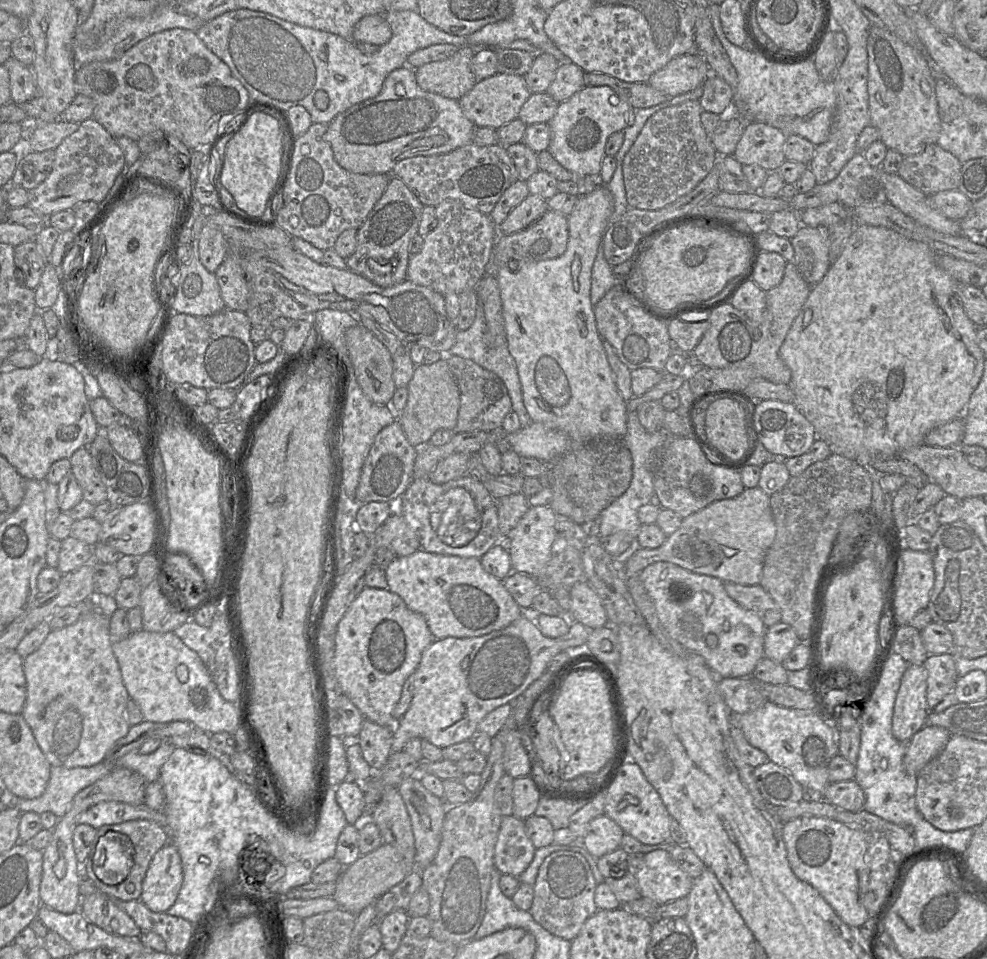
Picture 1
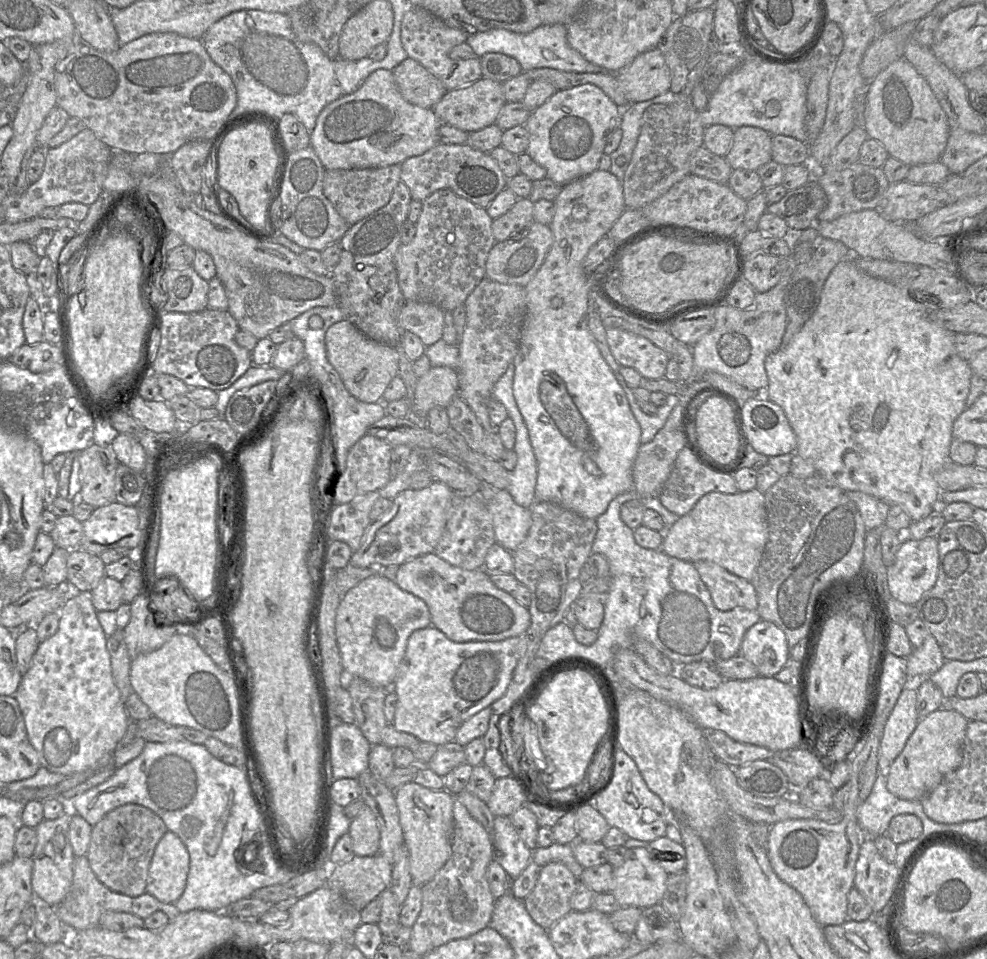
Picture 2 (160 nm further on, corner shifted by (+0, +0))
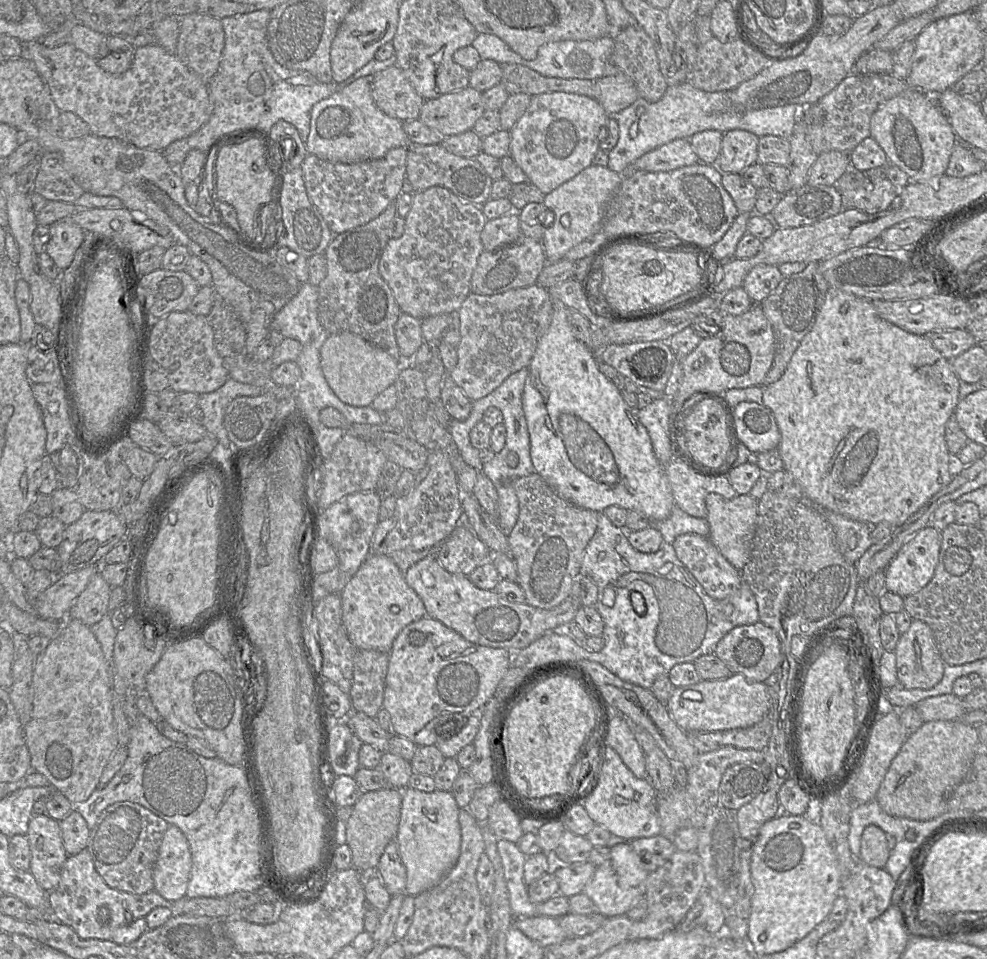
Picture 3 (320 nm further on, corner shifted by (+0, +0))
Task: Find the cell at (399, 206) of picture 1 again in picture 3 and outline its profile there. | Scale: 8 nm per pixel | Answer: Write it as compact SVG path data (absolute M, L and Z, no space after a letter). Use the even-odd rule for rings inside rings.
M396 202L367 224L334 235L324 251L327 274L318 285L318 319L329 335L351 332L386 351L397 362L399 348L394 326L402 313L379 272L379 261L388 240L389 225L397 215Z

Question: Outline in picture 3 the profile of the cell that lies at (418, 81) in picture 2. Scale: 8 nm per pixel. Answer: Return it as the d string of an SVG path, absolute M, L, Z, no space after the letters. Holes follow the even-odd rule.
M396 64L371 77L371 92L376 106L386 115L400 121L419 119L425 99L416 92L404 71Z

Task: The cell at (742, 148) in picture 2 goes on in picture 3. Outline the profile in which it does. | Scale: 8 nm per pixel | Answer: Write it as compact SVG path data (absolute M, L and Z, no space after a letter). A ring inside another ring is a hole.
M746 130L724 133L717 167L722 173L741 172L758 161L759 137Z

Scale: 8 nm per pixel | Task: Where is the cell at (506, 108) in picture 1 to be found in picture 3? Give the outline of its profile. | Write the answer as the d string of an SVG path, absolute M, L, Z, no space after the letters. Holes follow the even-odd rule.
M469 86L425 100L419 120L443 137L469 131L485 112L482 92Z

